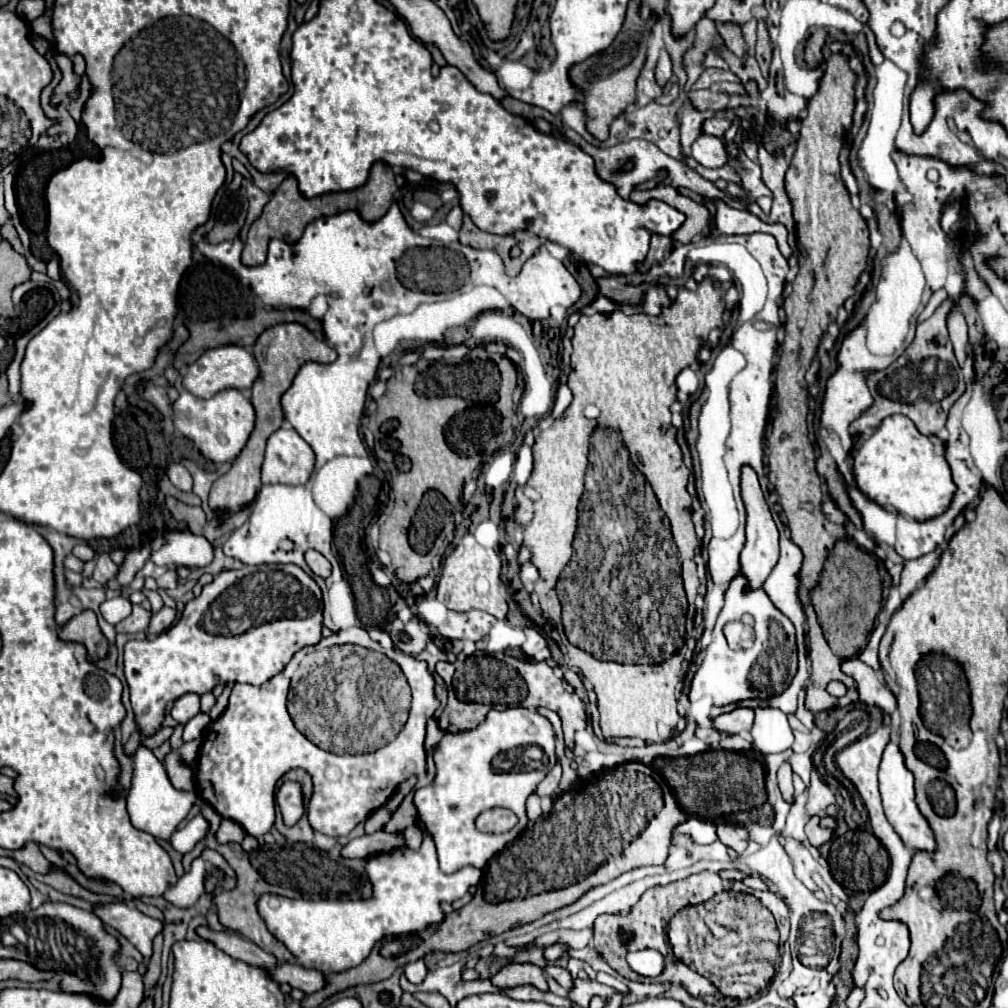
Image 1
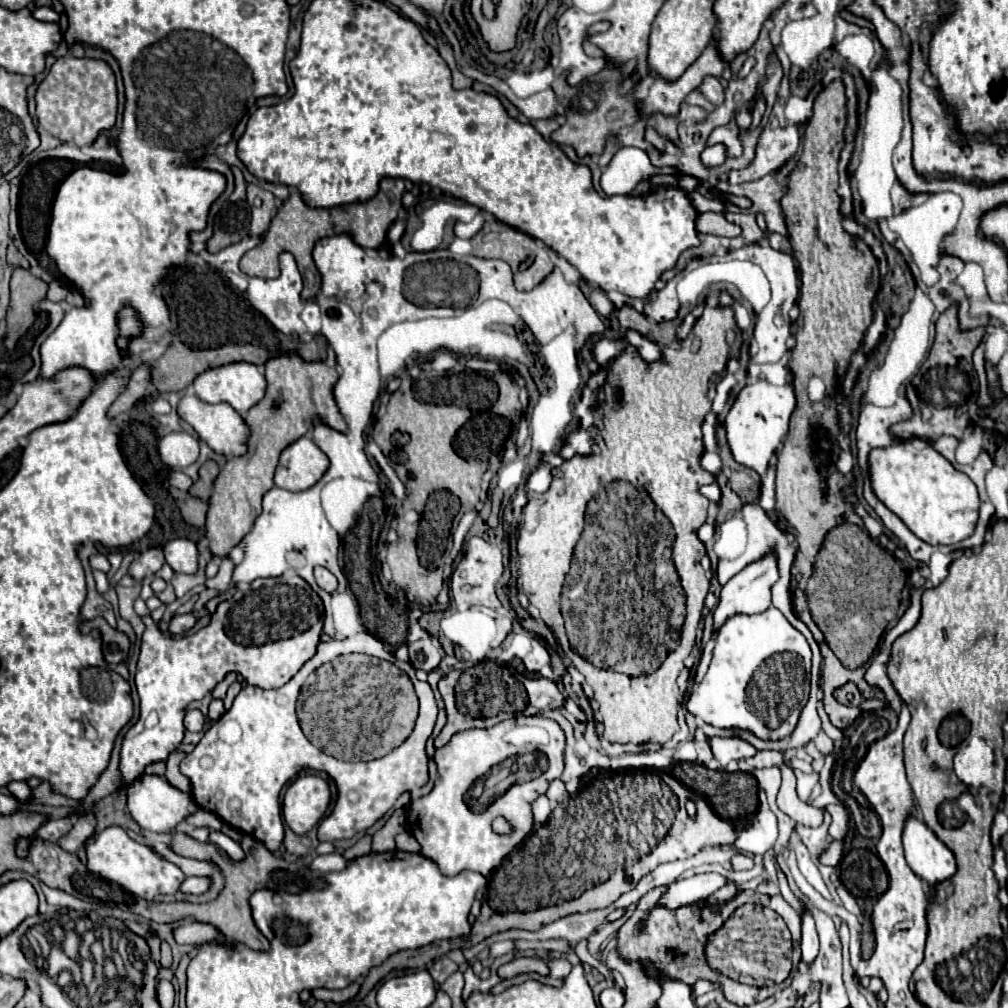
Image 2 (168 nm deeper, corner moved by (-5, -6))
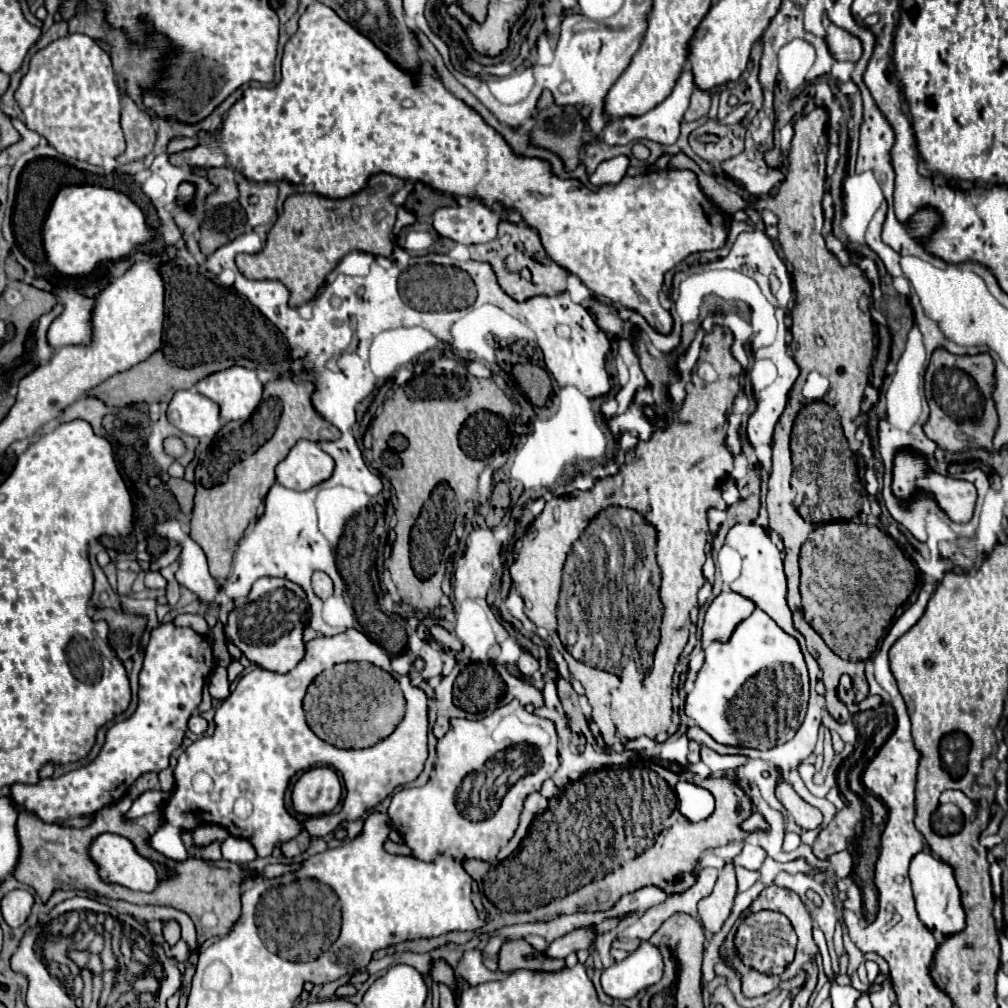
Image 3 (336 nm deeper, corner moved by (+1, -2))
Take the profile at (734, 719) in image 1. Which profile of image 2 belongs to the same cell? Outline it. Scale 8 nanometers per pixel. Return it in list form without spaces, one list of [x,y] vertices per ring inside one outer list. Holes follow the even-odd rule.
[[[714,736],[714,738],[710,738],[710,746],[712,746],[714,758],[722,766],[726,766],[730,760],[740,760],[740,758],[748,758],[748,756],[756,754],[756,748],[738,736],[730,736],[730,738]]]

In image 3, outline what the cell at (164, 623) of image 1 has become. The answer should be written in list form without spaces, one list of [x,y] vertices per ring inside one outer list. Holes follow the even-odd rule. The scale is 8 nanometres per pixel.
[[[180,614],[180,616],[176,616],[174,624],[176,626],[188,626],[188,628],[196,630],[202,636],[210,634],[210,626],[206,624],[206,620],[204,620],[202,614]]]

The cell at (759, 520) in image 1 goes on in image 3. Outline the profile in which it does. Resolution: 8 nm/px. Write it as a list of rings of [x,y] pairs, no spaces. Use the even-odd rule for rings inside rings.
[[[722,592],[720,596],[714,598],[714,602],[706,612],[704,626],[702,626],[702,640],[708,640],[708,642],[728,640],[736,624],[746,620],[754,608],[756,606],[748,598],[736,592]]]

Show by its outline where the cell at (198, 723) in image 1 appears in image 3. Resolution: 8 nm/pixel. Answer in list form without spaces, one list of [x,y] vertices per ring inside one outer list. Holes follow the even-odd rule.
[[[218,666],[214,670],[214,674],[210,676],[210,682],[208,682],[208,690],[212,694],[212,698],[218,698],[218,700],[224,700],[228,694],[230,694],[230,682],[228,682],[228,676],[226,676],[226,668],[224,666]]]

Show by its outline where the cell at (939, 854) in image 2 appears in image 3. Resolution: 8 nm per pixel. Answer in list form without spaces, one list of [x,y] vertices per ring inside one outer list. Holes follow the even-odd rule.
[[[926,848],[926,850],[922,850],[920,854],[916,854],[912,858],[910,880],[912,880],[912,890],[914,890],[914,900],[916,900],[918,916],[920,916],[922,924],[928,930],[938,932],[942,938],[954,936],[954,934],[958,934],[958,932],[964,930],[964,926],[966,926],[966,914],[964,914],[962,902],[960,902],[958,884],[954,880],[952,868],[948,864],[944,864],[940,858],[936,858]]]

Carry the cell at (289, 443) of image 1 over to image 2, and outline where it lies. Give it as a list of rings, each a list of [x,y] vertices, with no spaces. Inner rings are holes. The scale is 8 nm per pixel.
[[[300,436],[294,444],[282,450],[274,484],[290,492],[302,492],[314,486],[328,470],[326,454],[312,442],[310,436]]]

